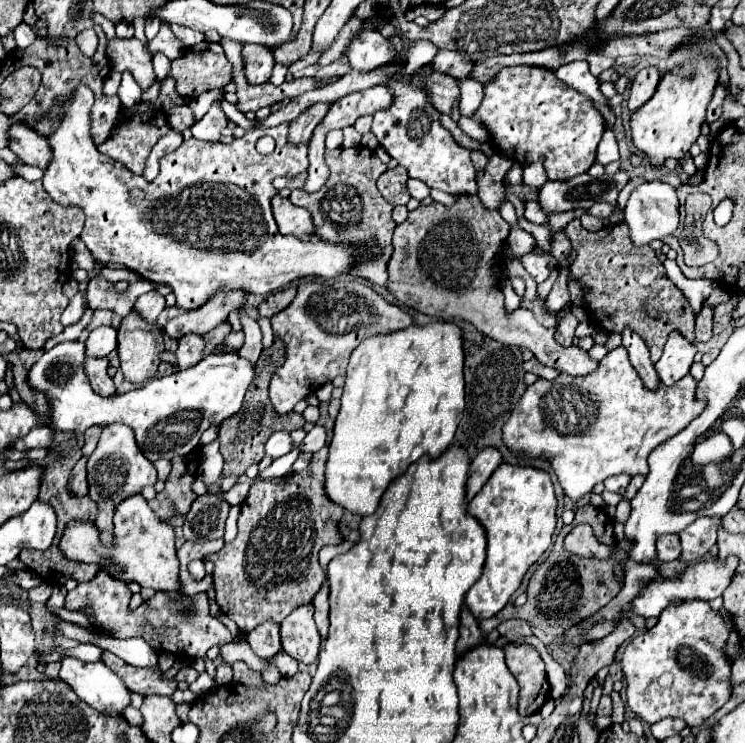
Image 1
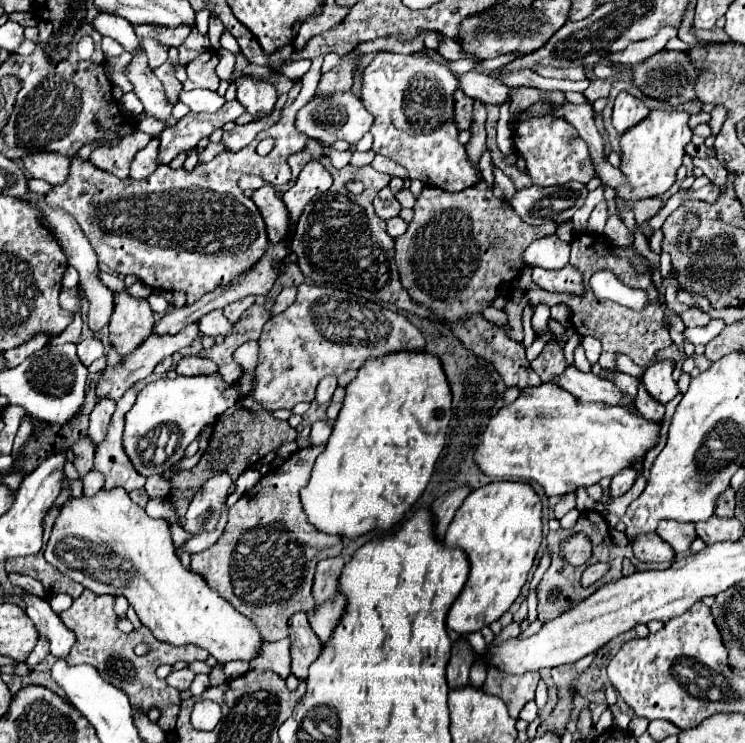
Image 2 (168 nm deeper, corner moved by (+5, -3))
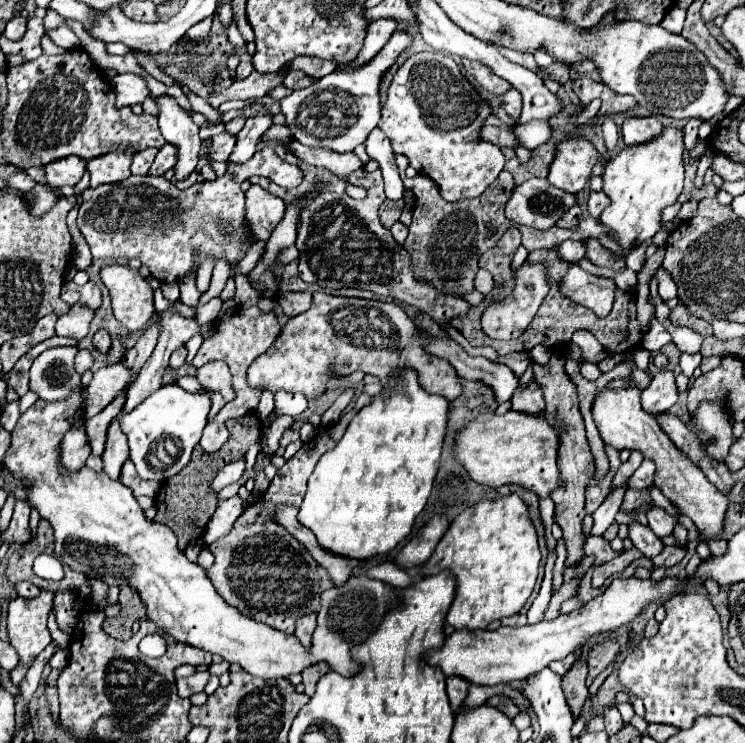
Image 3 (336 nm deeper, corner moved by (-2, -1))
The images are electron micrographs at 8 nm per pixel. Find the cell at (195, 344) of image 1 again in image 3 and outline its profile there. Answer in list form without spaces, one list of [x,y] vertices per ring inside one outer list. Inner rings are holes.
[[[207,362],[207,364],[203,364],[203,368],[197,368],[195,376],[203,388],[219,392],[227,402],[235,396],[233,386],[231,386],[231,372],[229,372],[227,364]]]

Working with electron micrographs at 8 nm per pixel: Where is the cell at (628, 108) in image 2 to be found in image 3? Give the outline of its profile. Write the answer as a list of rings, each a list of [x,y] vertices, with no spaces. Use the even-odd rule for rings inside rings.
[[[629,116],[623,122],[623,138],[627,146],[647,142],[653,136],[657,136],[661,130],[663,130],[663,124],[655,116],[647,116],[647,118]]]

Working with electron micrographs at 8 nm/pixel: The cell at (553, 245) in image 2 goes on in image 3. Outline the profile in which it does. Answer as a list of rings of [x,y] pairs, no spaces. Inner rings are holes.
[[[565,240],[561,246],[555,248],[555,252],[565,262],[579,262],[585,256],[585,244],[575,242],[575,240]]]

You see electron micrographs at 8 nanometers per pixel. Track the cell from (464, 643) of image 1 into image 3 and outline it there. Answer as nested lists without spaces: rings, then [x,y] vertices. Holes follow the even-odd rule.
[[[449,676],[447,678],[447,694],[449,694],[449,702],[451,702],[453,710],[457,710],[463,704],[467,690],[469,690],[469,682],[463,680],[461,676]]]

